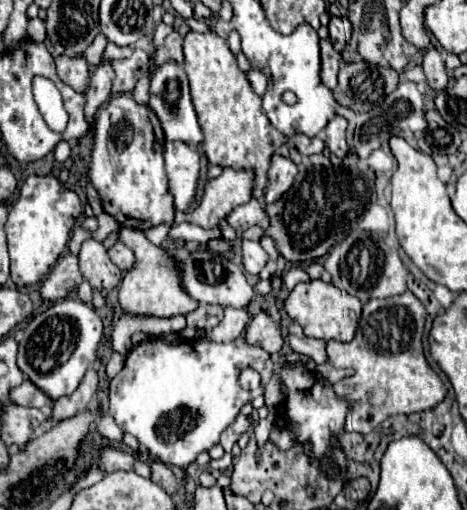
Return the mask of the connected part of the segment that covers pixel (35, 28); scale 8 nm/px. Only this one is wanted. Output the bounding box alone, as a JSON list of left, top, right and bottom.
[27,16,47,40]

